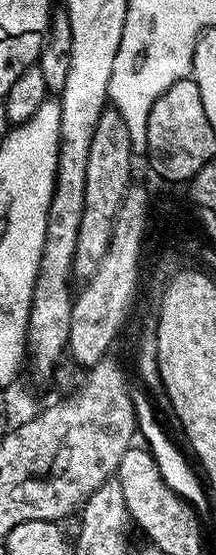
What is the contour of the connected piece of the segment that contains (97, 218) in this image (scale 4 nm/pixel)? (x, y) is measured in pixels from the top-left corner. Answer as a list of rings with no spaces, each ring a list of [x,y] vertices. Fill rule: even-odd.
[[[105,108],[98,116],[94,140],[90,140],[90,156],[86,159],[86,194],[82,222],[78,228],[78,248],[74,252],[72,265],[72,273],[77,279],[91,278],[102,256],[106,256],[114,216],[133,181],[132,158],[134,159],[134,147],[130,140],[130,128],[126,128],[126,120],[116,109]]]

